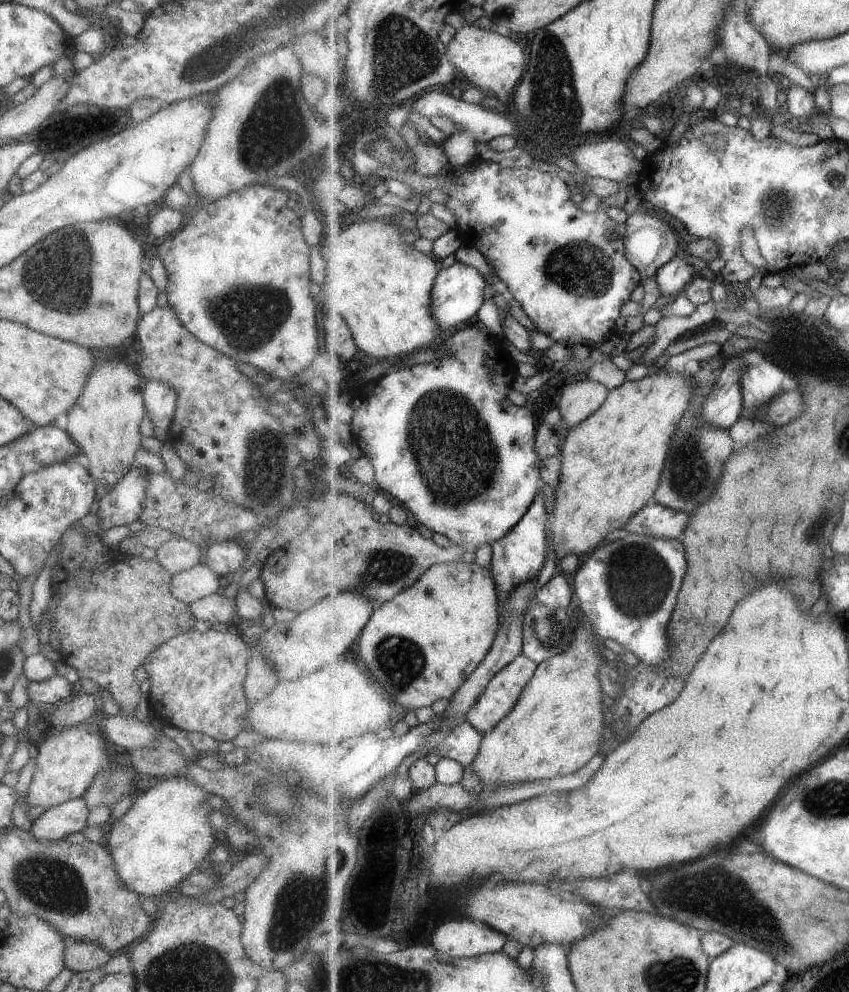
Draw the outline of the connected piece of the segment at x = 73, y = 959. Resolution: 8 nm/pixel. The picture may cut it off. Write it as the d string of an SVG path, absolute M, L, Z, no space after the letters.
M69 941L63 950L63 966L71 973L87 971L102 966L113 957L91 942Z

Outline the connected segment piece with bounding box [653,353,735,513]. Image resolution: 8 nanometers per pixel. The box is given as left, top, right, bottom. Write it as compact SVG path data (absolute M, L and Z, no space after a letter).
M722 353L693 368L691 378L697 386L697 394L693 399L693 406L689 406L687 416L681 420L677 434L673 436L668 462L665 464L660 486L653 499L654 502L677 510L677 512L693 512L717 490L717 486L721 482L721 474L725 470L725 464L727 464L729 456L735 452L735 442L731 438L729 430L709 426L699 418L699 414L703 414L703 406L705 406L709 394L713 392L717 380L721 377L727 359L728 357Z

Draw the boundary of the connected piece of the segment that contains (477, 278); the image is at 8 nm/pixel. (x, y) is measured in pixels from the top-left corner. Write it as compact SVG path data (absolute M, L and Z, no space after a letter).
M463 262L453 263L449 268L442 268L433 286L432 312L437 322L441 322L441 328L447 328L448 332L457 330L457 324L471 320L477 316L485 302L485 286L489 282L485 280L479 270L467 266Z

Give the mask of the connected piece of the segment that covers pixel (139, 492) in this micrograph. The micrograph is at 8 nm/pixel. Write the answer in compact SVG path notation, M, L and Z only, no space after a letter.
M131 468L115 482L97 502L98 525L102 530L117 526L137 526L137 516L143 510L147 471L144 468Z

